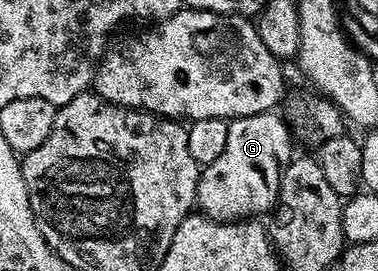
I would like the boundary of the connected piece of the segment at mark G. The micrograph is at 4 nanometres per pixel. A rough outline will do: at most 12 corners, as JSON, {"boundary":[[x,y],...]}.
{"boundary":[[278,113],[227,122],[195,200],[214,222],[279,200],[293,135]]}

